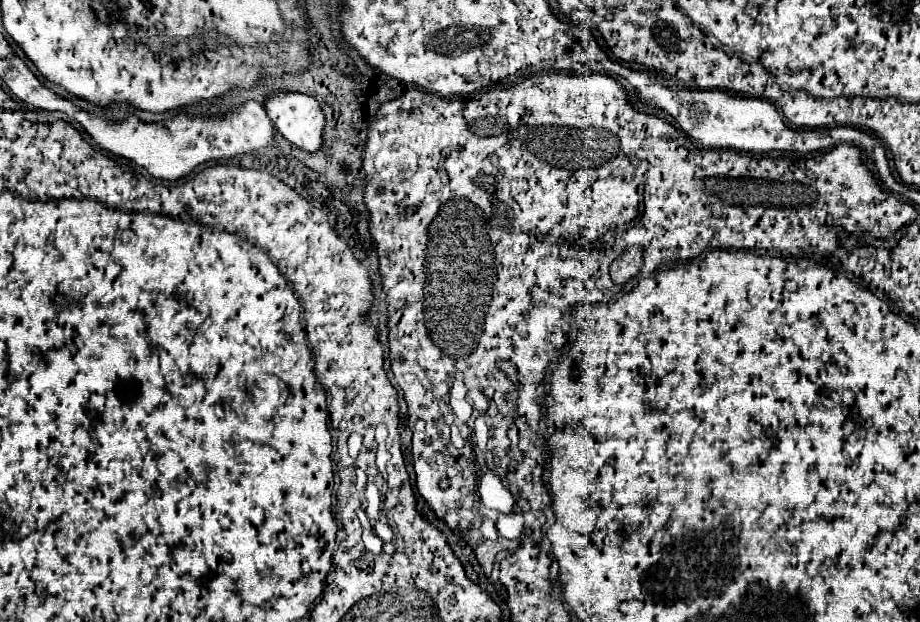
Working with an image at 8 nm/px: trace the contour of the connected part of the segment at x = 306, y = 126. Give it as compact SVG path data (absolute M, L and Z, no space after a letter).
M275 91L265 97L263 105L273 125L287 141L305 151L317 151L321 147L325 119L313 97L297 91Z

